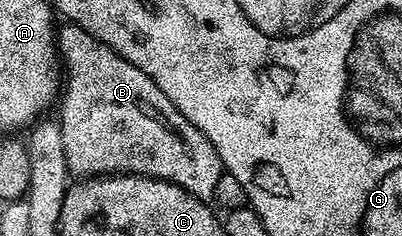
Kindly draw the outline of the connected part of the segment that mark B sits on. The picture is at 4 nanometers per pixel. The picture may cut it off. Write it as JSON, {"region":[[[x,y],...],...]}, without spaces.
{"region":[[[71,23],[61,26],[54,41],[59,56],[61,53],[68,64],[68,82],[64,85],[64,98],[60,101],[58,124],[62,131],[62,151],[69,174],[76,179],[101,175],[157,177],[172,181],[202,202],[211,202],[214,187],[226,171],[220,156],[216,154],[214,143],[210,143],[210,139],[206,139],[206,135],[202,135],[202,131],[198,131],[198,127],[194,127],[194,123],[190,123],[170,99],[166,99],[162,87],[158,87],[158,83],[154,83],[146,71],[122,59],[122,55],[106,47],[106,43],[94,39],[94,35],[82,31],[82,27]]]}

